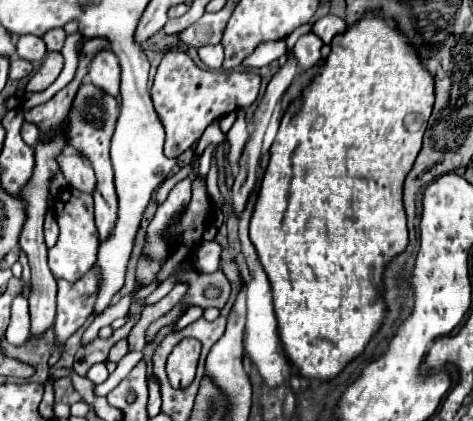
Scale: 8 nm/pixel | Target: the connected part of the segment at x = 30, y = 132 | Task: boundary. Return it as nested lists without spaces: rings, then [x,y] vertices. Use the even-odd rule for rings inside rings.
[[[24,123],[24,125],[22,125],[22,139],[24,139],[30,147],[36,145],[38,137],[40,137],[40,131],[38,131],[38,127],[34,127],[34,123]]]

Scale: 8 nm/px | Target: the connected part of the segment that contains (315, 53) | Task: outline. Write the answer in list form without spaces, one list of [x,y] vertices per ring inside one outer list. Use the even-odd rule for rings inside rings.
[[[308,33],[308,35],[298,39],[298,43],[294,47],[294,57],[296,57],[296,63],[298,63],[300,71],[308,71],[308,69],[312,69],[320,63],[322,45],[324,45],[322,39],[316,37],[314,33]]]

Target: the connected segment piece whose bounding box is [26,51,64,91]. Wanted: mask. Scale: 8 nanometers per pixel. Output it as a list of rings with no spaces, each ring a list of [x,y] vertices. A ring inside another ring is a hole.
[[[48,51],[40,69],[30,77],[30,81],[26,85],[26,91],[44,91],[60,75],[62,65],[64,65],[62,55],[58,51]]]

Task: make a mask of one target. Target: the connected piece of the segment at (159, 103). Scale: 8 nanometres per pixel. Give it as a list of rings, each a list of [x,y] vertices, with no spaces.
[[[168,51],[156,71],[152,85],[154,109],[166,129],[164,155],[178,157],[190,149],[204,133],[204,129],[218,117],[230,111],[250,107],[260,91],[260,75],[256,71],[214,71],[198,67],[188,53]]]

